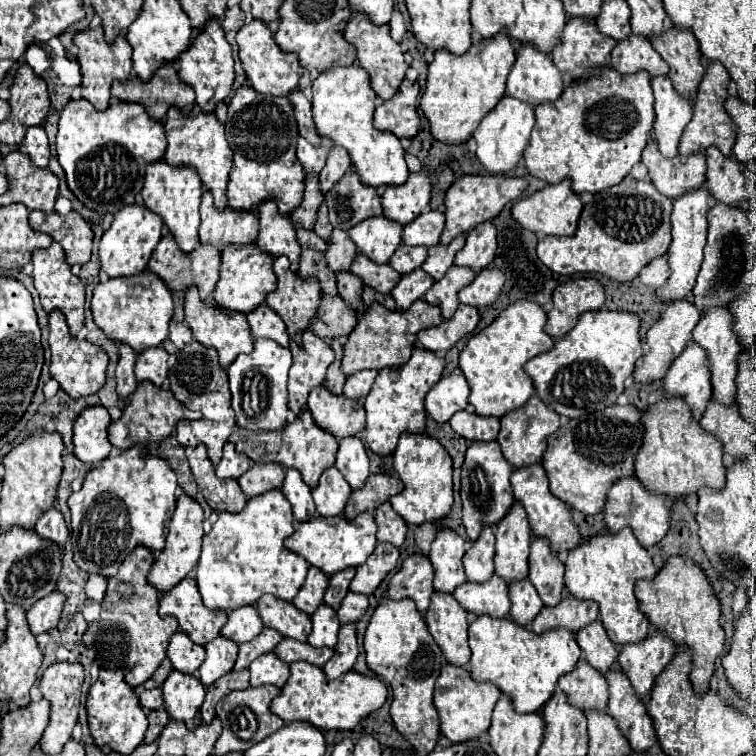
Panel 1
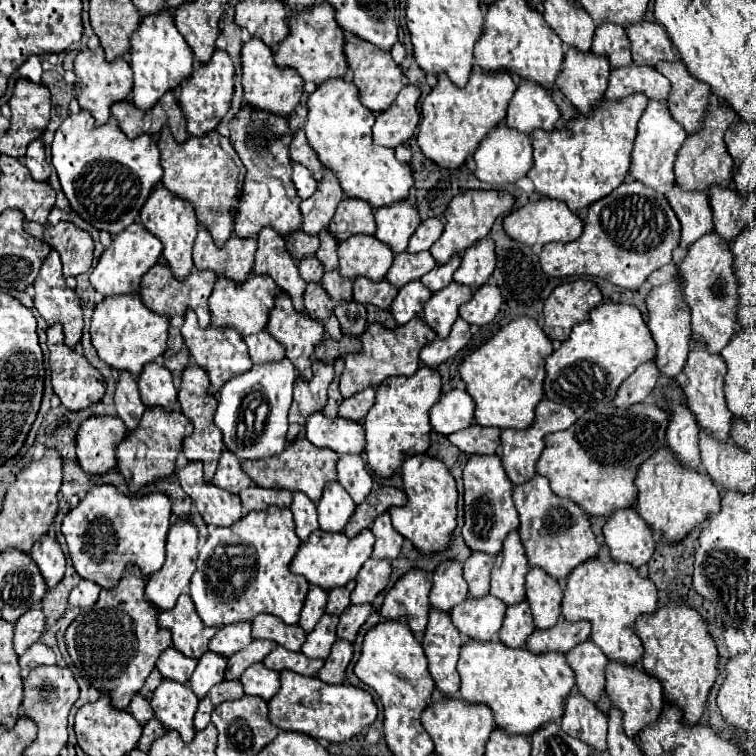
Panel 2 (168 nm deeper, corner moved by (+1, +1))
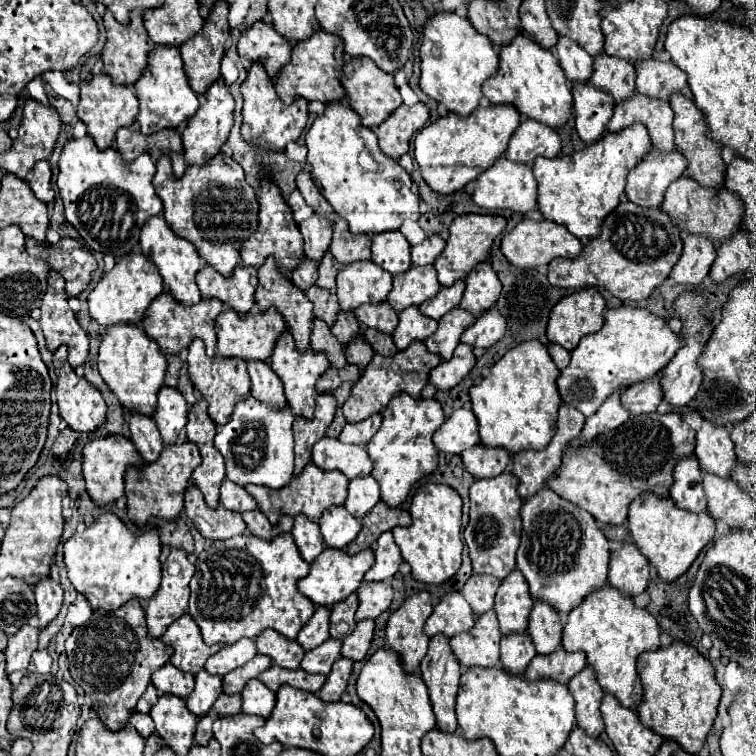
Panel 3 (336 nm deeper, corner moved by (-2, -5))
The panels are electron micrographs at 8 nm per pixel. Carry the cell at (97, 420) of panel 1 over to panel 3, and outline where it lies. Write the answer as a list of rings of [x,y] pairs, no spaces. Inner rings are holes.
[[[106,435],[100,439],[92,439],[84,447],[82,455],[84,455],[82,471],[84,471],[86,491],[98,505],[106,505],[106,503],[122,497],[124,495],[124,471],[126,471],[126,467],[144,463],[142,455],[136,451],[132,441],[126,439],[124,435]]]

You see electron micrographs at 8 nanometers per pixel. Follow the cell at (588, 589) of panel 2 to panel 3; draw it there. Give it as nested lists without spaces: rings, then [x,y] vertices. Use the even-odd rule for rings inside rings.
[[[604,583],[600,591],[596,589],[592,595],[586,595],[584,601],[566,617],[562,647],[568,651],[584,651],[586,661],[594,667],[602,689],[616,695],[624,707],[634,709],[642,699],[642,683],[636,671],[636,659],[642,651],[660,647],[658,635],[660,627],[650,611],[636,607],[628,593],[620,589],[616,591],[616,587]]]

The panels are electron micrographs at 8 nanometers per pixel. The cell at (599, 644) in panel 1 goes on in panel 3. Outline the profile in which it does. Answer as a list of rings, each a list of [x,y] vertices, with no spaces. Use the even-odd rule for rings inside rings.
[[[586,665],[580,673],[576,673],[568,687],[572,689],[572,695],[576,699],[576,719],[578,725],[598,737],[604,729],[604,721],[602,721],[602,713],[600,713],[600,701],[604,691],[600,689],[600,683],[596,679],[596,673],[590,665]]]

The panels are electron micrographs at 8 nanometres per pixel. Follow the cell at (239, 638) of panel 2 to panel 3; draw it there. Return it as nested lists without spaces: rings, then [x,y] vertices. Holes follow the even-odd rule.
[[[240,639],[228,647],[222,647],[216,655],[212,655],[204,669],[208,673],[214,673],[214,675],[226,675],[228,671],[236,669],[236,667],[242,667],[246,665],[254,655],[256,655],[256,645],[252,639]]]

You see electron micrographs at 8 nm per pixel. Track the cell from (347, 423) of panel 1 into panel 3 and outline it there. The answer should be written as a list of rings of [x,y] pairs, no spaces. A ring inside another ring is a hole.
[[[328,435],[314,443],[312,461],[322,469],[338,469],[348,479],[368,475],[372,471],[372,461],[362,445],[346,445]]]

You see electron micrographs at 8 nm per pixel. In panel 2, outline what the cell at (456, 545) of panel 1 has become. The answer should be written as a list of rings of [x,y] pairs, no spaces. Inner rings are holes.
[[[443,561],[433,573],[433,589],[429,595],[431,607],[451,613],[451,609],[465,599],[467,583],[463,579],[463,567],[455,561]]]

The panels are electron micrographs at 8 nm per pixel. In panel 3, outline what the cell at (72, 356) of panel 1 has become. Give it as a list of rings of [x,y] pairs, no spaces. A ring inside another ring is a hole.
[[[64,345],[54,351],[54,369],[58,375],[56,401],[60,407],[60,415],[74,431],[94,431],[98,425],[104,423],[104,397],[88,379],[76,375],[66,355],[68,351]]]

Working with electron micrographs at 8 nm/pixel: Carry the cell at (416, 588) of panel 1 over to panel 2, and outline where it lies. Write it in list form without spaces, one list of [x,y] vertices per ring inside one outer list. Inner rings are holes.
[[[411,569],[393,585],[393,589],[387,591],[381,615],[385,619],[409,617],[407,625],[411,627],[411,631],[415,635],[423,633],[431,609],[429,591],[431,591],[431,581],[427,579],[427,573],[421,569]]]

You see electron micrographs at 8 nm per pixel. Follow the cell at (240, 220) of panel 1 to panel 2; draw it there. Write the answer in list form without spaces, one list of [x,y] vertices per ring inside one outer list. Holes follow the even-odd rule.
[[[201,229],[195,245],[193,245],[193,261],[201,271],[213,271],[241,285],[249,277],[255,263],[257,241],[255,239],[239,239],[233,235],[225,247],[217,247],[207,229]]]

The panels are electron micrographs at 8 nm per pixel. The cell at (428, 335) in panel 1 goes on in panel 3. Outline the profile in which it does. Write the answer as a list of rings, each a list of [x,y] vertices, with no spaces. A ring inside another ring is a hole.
[[[458,343],[452,359],[440,361],[430,371],[430,381],[436,385],[436,389],[448,391],[470,373],[474,363],[476,363],[476,357],[472,353],[472,347],[466,343]]]

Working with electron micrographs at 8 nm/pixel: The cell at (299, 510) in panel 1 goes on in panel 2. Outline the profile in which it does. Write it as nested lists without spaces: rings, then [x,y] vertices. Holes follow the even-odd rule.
[[[293,493],[293,519],[295,519],[295,533],[301,541],[309,539],[309,533],[317,531],[317,511],[315,503],[305,493]]]

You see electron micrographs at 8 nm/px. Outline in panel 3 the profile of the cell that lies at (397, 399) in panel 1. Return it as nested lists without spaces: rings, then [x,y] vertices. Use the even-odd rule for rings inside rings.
[[[398,393],[390,399],[388,407],[382,413],[384,421],[376,435],[368,441],[368,455],[374,463],[372,477],[378,481],[382,499],[396,507],[408,497],[410,487],[424,475],[432,473],[438,463],[438,451],[432,443],[434,431],[444,423],[442,405],[436,399],[414,399],[408,393]]]

